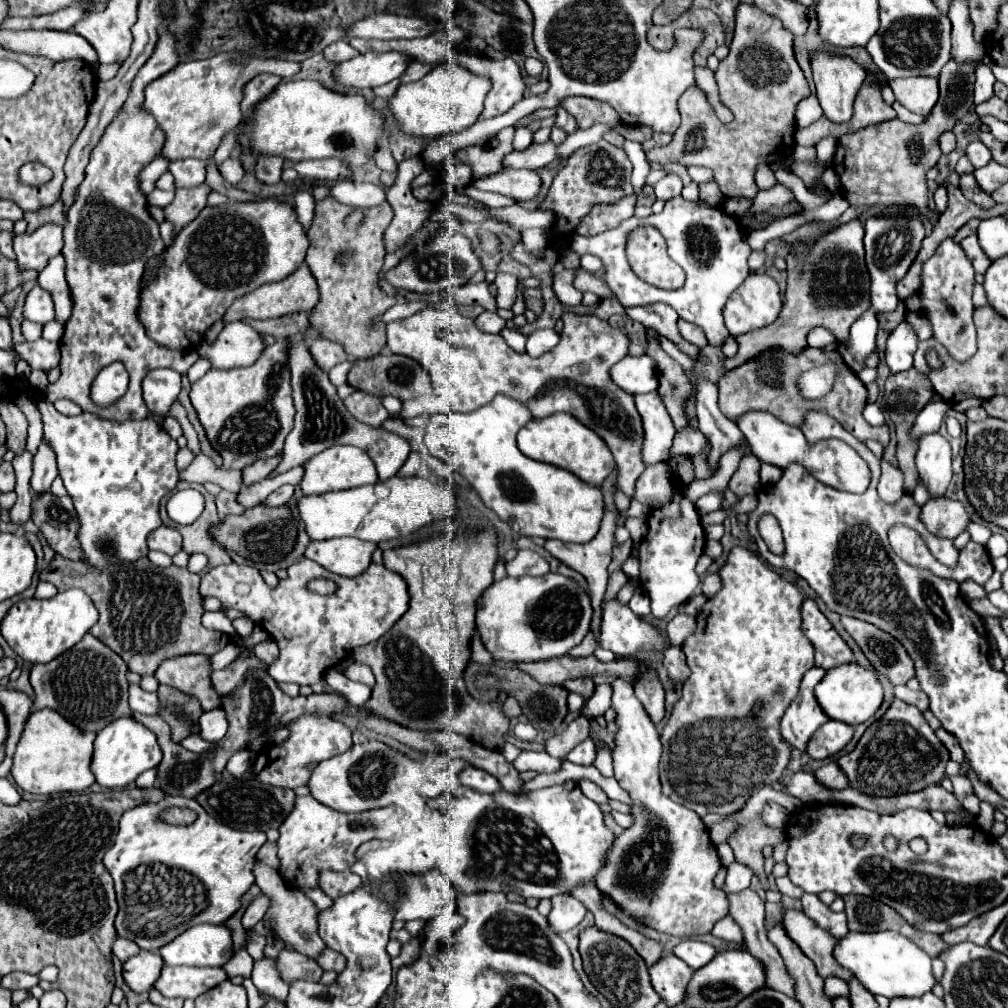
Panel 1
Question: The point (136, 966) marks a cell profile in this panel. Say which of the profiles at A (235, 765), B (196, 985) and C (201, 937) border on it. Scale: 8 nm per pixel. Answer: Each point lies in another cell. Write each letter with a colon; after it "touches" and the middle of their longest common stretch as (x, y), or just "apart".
A: apart
B: touches (158, 977)
C: touches (161, 957)

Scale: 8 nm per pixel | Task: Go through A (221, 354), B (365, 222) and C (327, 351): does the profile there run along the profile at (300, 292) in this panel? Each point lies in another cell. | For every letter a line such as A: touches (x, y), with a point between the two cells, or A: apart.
A: touches (233, 321)
B: touches (316, 284)
C: apart

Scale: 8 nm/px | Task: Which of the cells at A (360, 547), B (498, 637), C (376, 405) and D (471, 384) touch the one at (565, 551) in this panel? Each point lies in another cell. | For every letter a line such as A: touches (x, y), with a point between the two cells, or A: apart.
A: apart
B: touches (592, 609)
C: apart
D: touches (616, 476)

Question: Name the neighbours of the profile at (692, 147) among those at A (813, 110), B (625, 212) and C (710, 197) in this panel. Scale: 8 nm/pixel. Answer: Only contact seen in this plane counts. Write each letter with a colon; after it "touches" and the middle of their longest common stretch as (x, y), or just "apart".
A: touches (796, 107)
B: apart
C: touches (719, 188)

